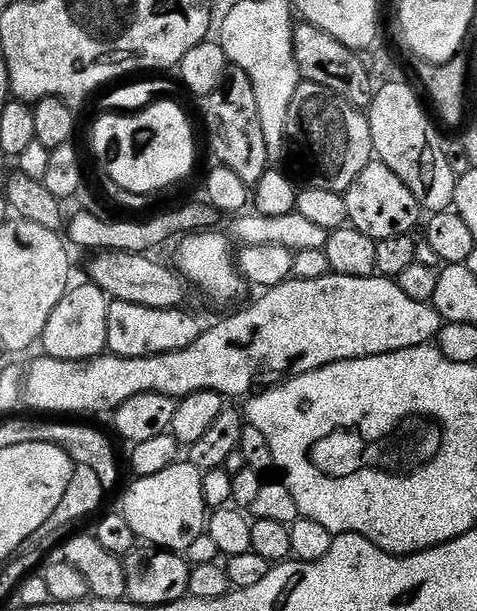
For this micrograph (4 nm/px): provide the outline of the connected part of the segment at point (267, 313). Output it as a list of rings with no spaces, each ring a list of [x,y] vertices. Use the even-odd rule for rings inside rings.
[[[329,273],[321,276],[319,282],[292,277],[290,282],[264,290],[258,296],[260,298],[252,306],[213,323],[208,330],[206,327],[197,340],[189,344],[189,348],[177,352],[132,358],[104,352],[89,360],[57,360],[38,356],[28,364],[27,375],[24,373],[21,378],[22,405],[40,410],[43,416],[83,416],[79,414],[110,415],[118,406],[125,404],[125,400],[145,392],[178,400],[193,392],[216,390],[224,399],[242,399],[256,388],[270,388],[288,378],[320,370],[334,362],[372,358],[378,354],[426,346],[438,339],[439,331],[445,325],[431,302],[409,300],[409,296],[401,292],[398,281],[382,276],[357,280],[353,276]]]

